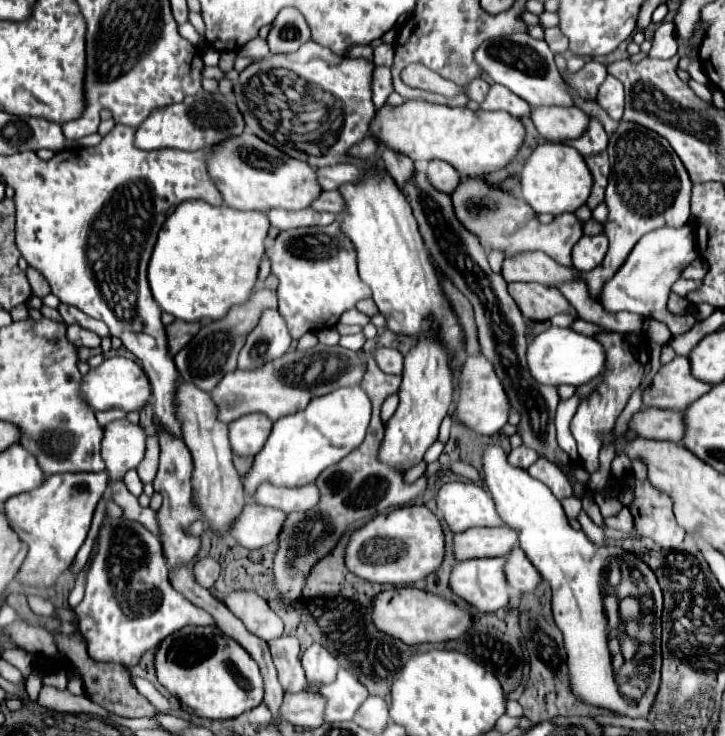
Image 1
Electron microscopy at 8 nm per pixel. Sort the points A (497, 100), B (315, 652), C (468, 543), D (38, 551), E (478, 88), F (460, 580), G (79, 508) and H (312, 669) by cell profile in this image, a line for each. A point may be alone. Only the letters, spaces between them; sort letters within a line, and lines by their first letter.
A
B H
C
D G
E
F

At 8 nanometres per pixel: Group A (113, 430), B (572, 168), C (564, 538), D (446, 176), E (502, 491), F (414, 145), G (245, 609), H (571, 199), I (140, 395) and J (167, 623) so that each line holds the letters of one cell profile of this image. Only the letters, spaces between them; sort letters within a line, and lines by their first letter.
A
B H
C E
D
F
G
I
J

